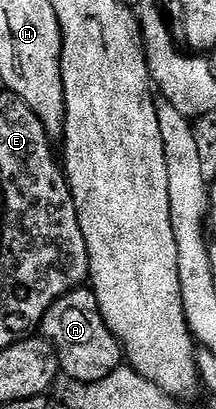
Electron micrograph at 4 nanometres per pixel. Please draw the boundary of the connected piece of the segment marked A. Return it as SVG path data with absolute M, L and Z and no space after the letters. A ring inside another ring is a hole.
M77 288L68 294L63 294L46 312L42 323L43 337L56 349L56 359L60 361L63 377L73 378L76 382L91 384L110 376L122 364L122 347L112 335L106 320L102 320L102 312L98 308L98 300L92 295L91 289Z

